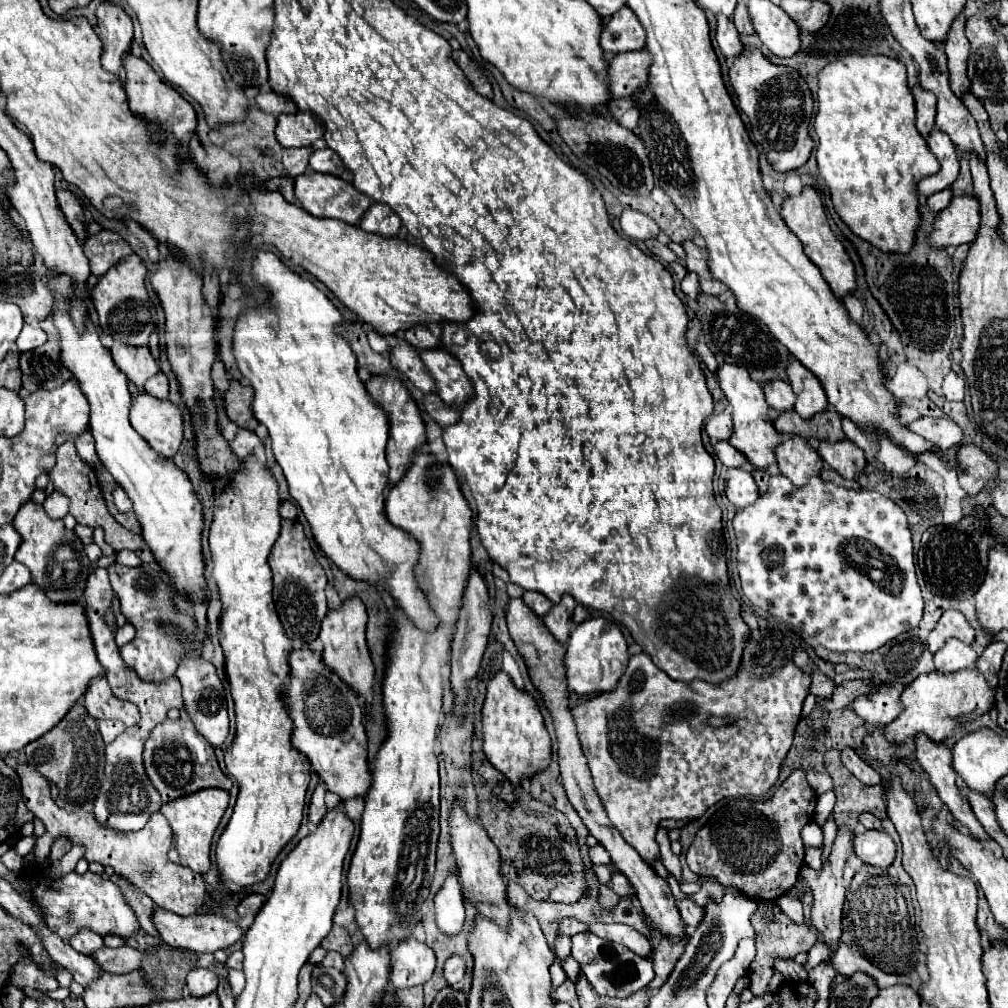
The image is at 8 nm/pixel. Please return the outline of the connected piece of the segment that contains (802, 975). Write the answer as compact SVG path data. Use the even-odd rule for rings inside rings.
M777 958L774 968L783 973L787 980L795 982L807 981L808 973L803 969L803 965L796 963L794 960L784 960Z

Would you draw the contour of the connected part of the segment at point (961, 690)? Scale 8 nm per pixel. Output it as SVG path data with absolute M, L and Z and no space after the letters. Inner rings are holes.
M993 641L985 647L985 651L977 657L975 669L963 669L957 673L925 673L919 675L903 693L901 693L901 703L905 705L901 715L883 725L881 733L889 743L905 743L907 739L915 739L919 733L927 735L931 741L941 743L945 737L949 737L957 725L957 721L967 715L967 721L983 715L989 711L995 703L995 689L997 687L997 673L1003 661L1003 653L1007 651L1007 645L1001 641ZM983 677L987 681L983 681ZM989 683L989 685L987 685ZM991 687L991 689L989 689Z

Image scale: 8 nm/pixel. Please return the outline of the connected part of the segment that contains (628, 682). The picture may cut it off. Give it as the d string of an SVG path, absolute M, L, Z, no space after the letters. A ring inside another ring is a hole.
M771 623L769 627L751 633L739 677L727 681L727 685L707 685L705 681L683 685L681 681L667 677L667 673L663 673L645 653L633 655L613 691L601 693L571 709L595 791L613 827L645 861L651 863L659 855L655 843L659 821L695 820L723 797L765 795L779 779L779 767L791 749L793 731L801 717L809 685L811 677L793 665L793 643L789 633ZM681 703L691 703L691 713L683 713ZM723 713L731 713L731 717L737 719L735 725L723 729L707 727L709 715Z

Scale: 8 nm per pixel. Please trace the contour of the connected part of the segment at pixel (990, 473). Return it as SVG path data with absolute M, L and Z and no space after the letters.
M961 445L957 451L957 463L953 467L959 475L959 485L971 497L985 489L997 477L995 461L977 445Z

